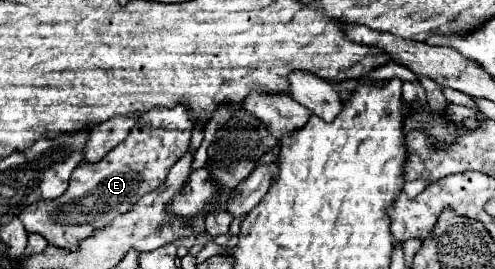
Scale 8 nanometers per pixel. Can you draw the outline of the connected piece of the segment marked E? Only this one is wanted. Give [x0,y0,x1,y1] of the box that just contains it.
[20,104,194,250]

